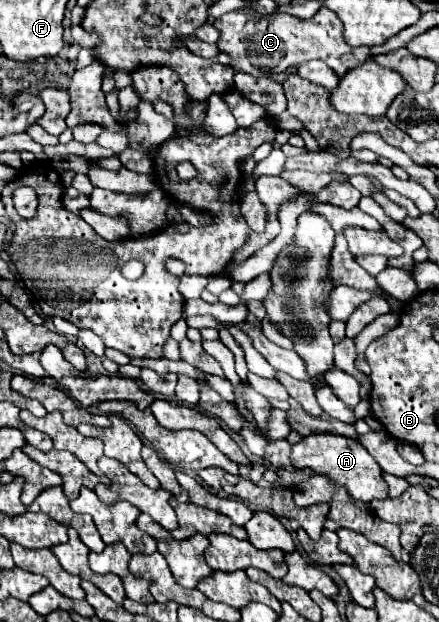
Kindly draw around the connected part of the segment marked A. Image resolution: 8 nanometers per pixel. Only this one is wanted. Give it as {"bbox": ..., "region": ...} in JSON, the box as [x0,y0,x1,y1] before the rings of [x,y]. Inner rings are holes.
{"bbox":[292,433,388,503],"region":[[[312,433],[294,445],[292,465],[298,469],[310,467],[316,473],[324,473],[324,475],[332,477],[336,483],[344,485],[350,491],[350,495],[358,501],[370,503],[374,499],[386,499],[388,497],[388,485],[382,479],[380,465],[364,449],[364,445],[360,445],[358,441],[352,441],[348,437],[332,435],[332,433]]]}

